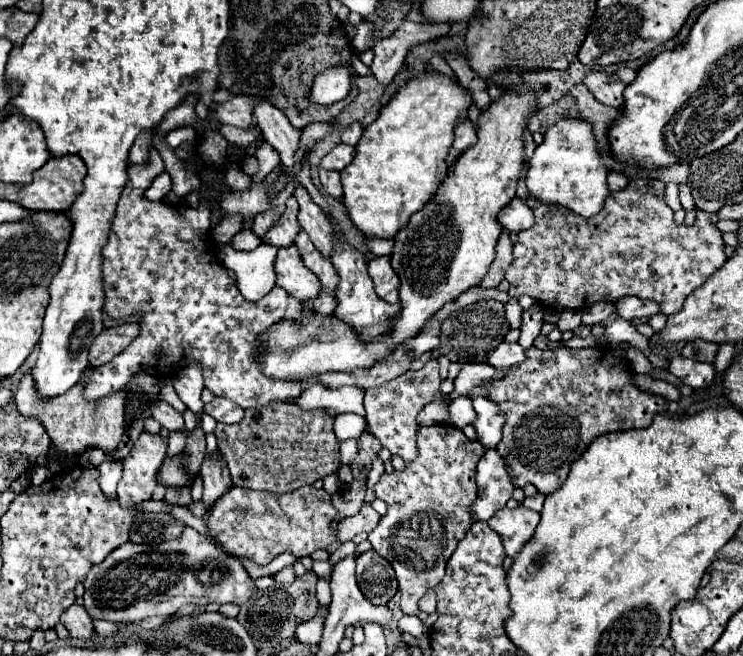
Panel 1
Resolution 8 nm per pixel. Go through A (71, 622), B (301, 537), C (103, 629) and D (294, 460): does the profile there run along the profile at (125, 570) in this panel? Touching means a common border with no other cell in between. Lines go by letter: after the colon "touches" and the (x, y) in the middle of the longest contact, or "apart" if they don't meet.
A: touches (87, 612)
B: touches (231, 555)
C: touches (107, 620)
D: apart

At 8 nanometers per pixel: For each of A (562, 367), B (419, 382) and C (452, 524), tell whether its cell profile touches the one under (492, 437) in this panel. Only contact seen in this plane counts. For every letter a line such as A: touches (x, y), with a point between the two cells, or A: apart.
A: touches (499, 410)
B: apart
C: touches (480, 445)

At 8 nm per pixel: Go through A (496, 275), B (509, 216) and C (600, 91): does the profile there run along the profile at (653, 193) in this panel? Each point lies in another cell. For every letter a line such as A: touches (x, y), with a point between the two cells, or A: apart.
A: touches (511, 261)
B: touches (532, 215)
C: apart

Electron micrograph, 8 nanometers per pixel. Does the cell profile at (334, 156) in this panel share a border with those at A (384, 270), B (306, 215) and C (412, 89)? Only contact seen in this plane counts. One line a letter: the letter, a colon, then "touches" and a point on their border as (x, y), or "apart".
A: apart
B: apart
C: touches (351, 161)

